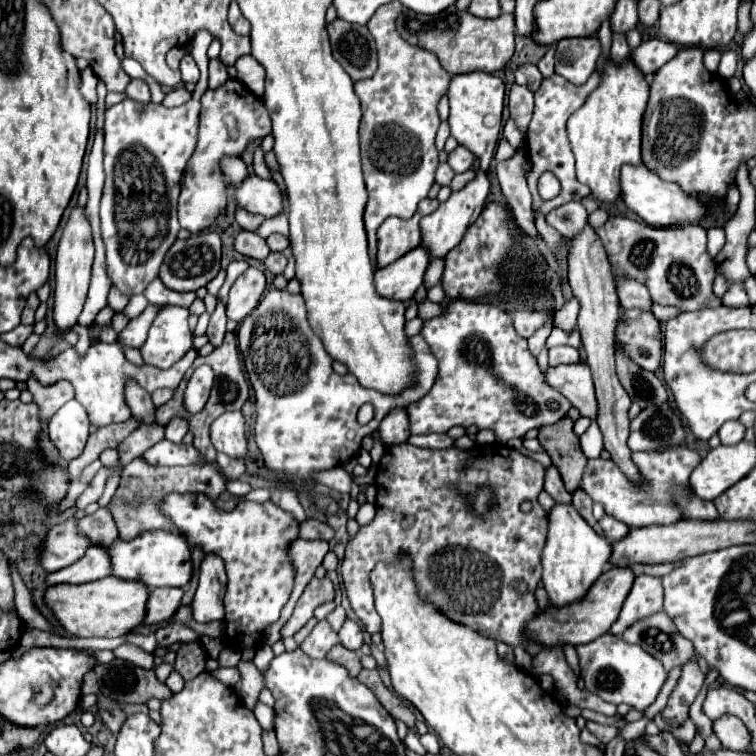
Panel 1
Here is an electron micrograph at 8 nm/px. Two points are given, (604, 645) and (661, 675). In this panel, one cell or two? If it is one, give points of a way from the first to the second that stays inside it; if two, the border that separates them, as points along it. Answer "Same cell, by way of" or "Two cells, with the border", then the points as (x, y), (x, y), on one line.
Same cell, by way of (613, 659), (633, 671), (659, 677)

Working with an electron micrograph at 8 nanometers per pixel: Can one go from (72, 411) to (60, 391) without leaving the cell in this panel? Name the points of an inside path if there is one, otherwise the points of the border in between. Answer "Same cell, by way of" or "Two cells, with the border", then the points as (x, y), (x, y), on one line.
Two cells, with the border (48, 421), (56, 414), (56, 411), (59, 410), (61, 406), (64, 406), (69, 400), (74, 399)

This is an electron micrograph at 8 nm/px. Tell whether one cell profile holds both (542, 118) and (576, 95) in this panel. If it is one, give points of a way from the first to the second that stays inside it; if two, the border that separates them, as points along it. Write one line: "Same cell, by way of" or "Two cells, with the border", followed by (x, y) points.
Same cell, by way of (547, 121)

